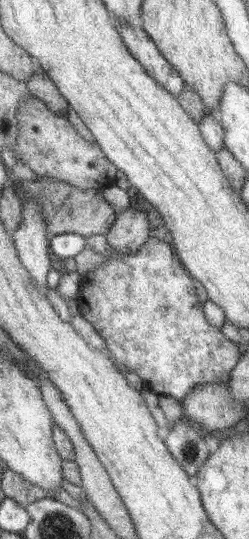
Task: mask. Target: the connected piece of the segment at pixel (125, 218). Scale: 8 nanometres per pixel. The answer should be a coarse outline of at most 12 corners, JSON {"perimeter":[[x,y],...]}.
{"perimeter":[[147,212],[119,214],[107,238],[117,254],[137,254],[151,240]]}

